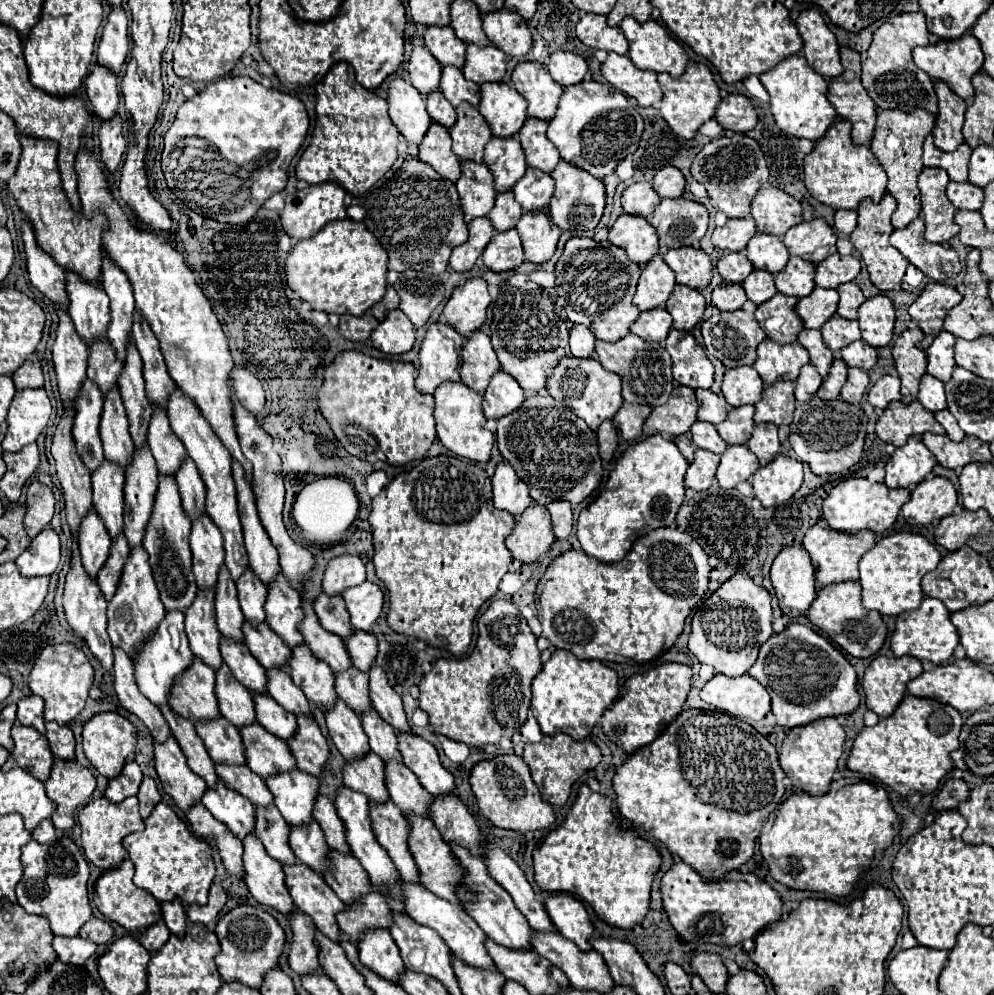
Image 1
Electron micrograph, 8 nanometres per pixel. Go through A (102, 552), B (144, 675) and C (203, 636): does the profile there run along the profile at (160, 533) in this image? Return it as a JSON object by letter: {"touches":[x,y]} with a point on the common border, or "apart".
{"A":"apart","B":{"touches":[175,610]},"C":{"touches":[191,601]}}

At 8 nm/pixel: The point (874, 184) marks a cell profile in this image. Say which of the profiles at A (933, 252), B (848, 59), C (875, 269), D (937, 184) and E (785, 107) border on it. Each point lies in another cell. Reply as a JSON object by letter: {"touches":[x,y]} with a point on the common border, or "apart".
{"A":"apart","B":{"touches":[850,131]},"C":{"touches":[872,200]},"D":"apart","E":{"touches":[827,129]}}

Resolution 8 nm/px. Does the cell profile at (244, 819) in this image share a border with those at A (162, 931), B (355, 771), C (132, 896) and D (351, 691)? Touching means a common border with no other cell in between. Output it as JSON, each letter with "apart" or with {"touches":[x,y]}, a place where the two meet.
{"A":"apart","B":"apart","C":"apart","D":"apart"}

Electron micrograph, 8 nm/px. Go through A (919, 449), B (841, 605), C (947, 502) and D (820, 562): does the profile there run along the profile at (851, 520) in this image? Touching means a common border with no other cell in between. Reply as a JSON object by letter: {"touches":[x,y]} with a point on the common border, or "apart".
{"A":{"touches":[896,487]},"B":"apart","C":{"touches":[904,504]},"D":{"touches":[847,531]}}

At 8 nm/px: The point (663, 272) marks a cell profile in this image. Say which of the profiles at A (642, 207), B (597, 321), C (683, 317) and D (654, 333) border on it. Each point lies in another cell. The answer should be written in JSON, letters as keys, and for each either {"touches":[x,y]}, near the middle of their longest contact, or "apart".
{"A":"apart","B":{"touches":[636,288]},"C":{"touches":[669,295]},"D":{"touches":[652,308]}}

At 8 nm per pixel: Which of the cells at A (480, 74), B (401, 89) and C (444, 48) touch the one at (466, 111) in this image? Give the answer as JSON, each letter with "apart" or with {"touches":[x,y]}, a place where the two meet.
{"A":"apart","B":"apart","C":"apart"}

